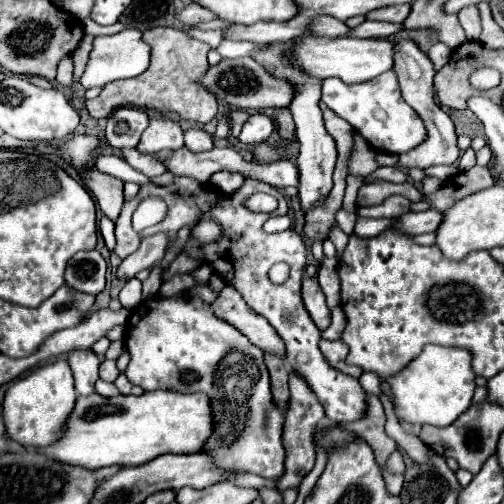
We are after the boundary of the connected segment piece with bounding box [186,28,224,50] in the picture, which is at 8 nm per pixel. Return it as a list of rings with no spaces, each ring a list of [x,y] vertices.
[[[186,28],[186,34],[188,34],[190,38],[196,38],[196,40],[202,40],[202,42],[210,44],[212,50],[216,50],[216,48],[220,46],[222,32],[224,32],[224,30],[208,30],[208,32],[202,32],[202,30],[196,30],[196,28]]]

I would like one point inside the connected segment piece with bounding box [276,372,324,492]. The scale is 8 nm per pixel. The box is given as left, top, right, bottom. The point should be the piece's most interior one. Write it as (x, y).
(304, 413)

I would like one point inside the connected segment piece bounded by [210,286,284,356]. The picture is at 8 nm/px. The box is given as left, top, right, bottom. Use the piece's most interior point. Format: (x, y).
(230, 307)

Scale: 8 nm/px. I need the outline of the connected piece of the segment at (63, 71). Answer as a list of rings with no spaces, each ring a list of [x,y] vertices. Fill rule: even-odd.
[[[70,55],[60,61],[57,68],[56,80],[64,86],[70,86],[73,82],[73,60]]]

